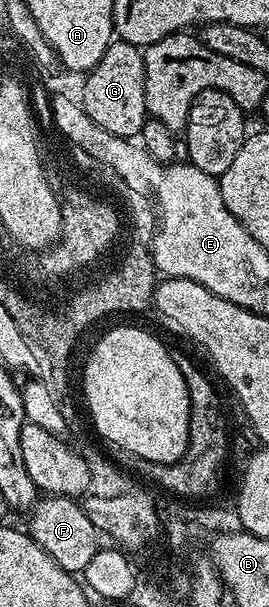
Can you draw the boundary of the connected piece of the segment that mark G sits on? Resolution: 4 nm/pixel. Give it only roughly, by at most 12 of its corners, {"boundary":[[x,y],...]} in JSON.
{"boundary":[[114,40],[87,71],[82,108],[119,138],[146,117],[141,47]]}

